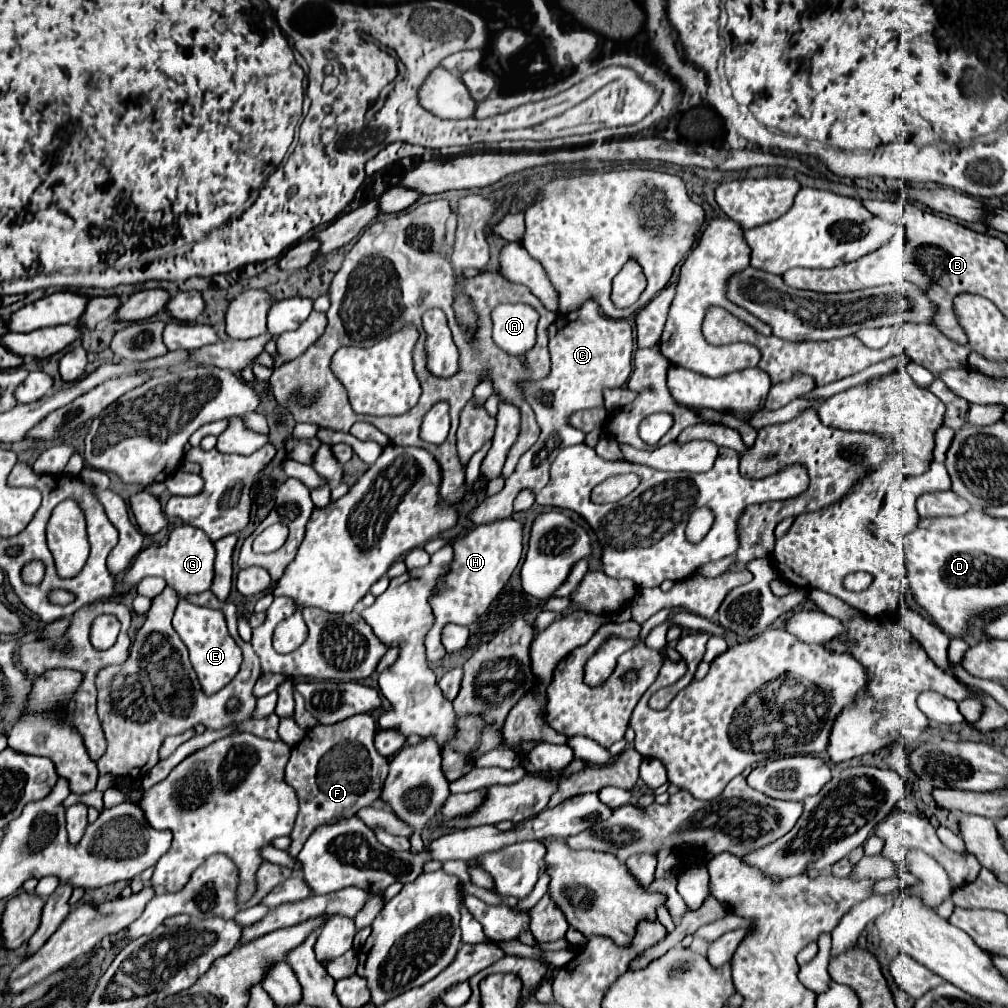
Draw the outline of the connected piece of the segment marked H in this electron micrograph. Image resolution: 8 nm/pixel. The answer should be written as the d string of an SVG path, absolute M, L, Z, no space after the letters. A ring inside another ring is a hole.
M501 519L487 525L477 525L467 537L455 541L455 559L451 563L451 573L441 579L439 595L431 599L435 623L425 639L427 659L439 661L445 657L445 647L441 643L441 631L447 623L455 625L471 625L475 623L495 601L501 589L511 579L515 567L523 555L523 523L515 519Z

